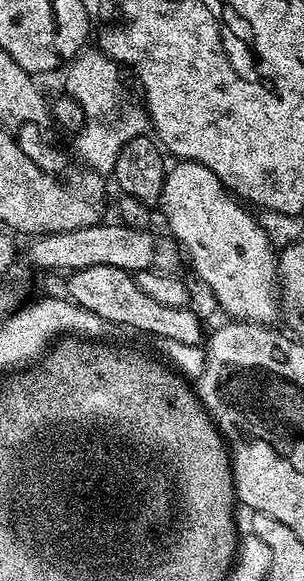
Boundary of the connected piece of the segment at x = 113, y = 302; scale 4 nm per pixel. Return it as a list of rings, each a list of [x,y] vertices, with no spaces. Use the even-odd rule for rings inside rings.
[[[90,266],[83,268],[77,272],[71,273],[67,277],[68,292],[67,299],[73,300],[78,306],[82,306],[86,310],[90,310],[94,314],[98,314],[98,318],[102,318],[109,326],[121,324],[124,328],[133,328],[136,332],[145,332],[151,338],[174,338],[174,342],[190,342],[191,344],[200,344],[200,320],[192,313],[191,307],[175,308],[174,306],[162,306],[162,302],[154,302],[154,298],[150,298],[150,294],[146,294],[136,285],[136,277],[133,273],[122,270],[118,266]]]

